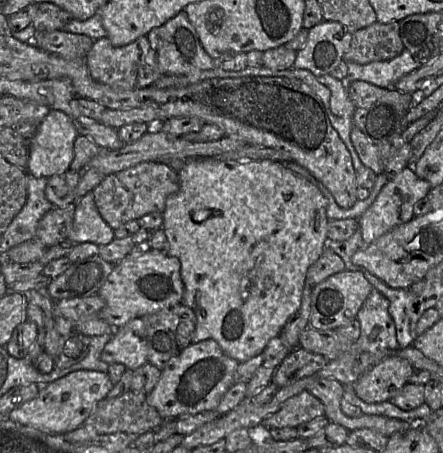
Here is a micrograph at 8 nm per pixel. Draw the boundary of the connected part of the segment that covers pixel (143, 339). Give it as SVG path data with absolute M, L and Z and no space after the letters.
M134 318L115 328L113 336L105 345L101 359L107 364L121 363L136 370L148 362L147 330L142 318Z

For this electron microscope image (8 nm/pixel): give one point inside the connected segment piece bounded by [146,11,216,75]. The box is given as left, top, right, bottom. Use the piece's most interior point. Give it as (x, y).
(178, 50)

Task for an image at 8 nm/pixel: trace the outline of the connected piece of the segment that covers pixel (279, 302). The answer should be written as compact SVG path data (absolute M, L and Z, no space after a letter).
M199 157L189 159L178 170L177 174L180 187L176 193L171 194L166 199L166 206L162 213L162 229L169 242L167 254L178 258L181 263L181 278L184 283L184 295L181 303L189 306L197 317L193 343L205 339L214 339L231 358L240 363L247 361L262 353L268 341L281 333L287 320L300 308L308 269L320 258L326 248L328 239L328 217L326 215L328 201L310 181L277 161L236 161L221 160L214 157Z

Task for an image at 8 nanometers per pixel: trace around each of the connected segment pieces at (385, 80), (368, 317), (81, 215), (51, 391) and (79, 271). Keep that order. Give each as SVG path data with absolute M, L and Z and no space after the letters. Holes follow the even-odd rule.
M406 49L389 61L376 61L365 65L346 61L346 64L348 72L341 80L346 85L360 80L385 89L394 89L399 79L421 66Z
M373 287L356 317L361 325L360 337L356 341L357 352L374 353L400 348L388 308L389 300ZM375 327L380 328L380 333L371 340L370 334Z
M92 191L86 193L75 204L74 220L67 239L75 244L92 242L101 246L115 238L114 230L103 220L97 210Z
M76 370L43 385L37 397L21 404L9 417L14 422L33 426L46 433L67 433L85 424L97 404L107 397L113 385L106 372Z
M98 254L72 263L66 271L51 279L47 286L49 296L58 302L98 294L114 265Z

